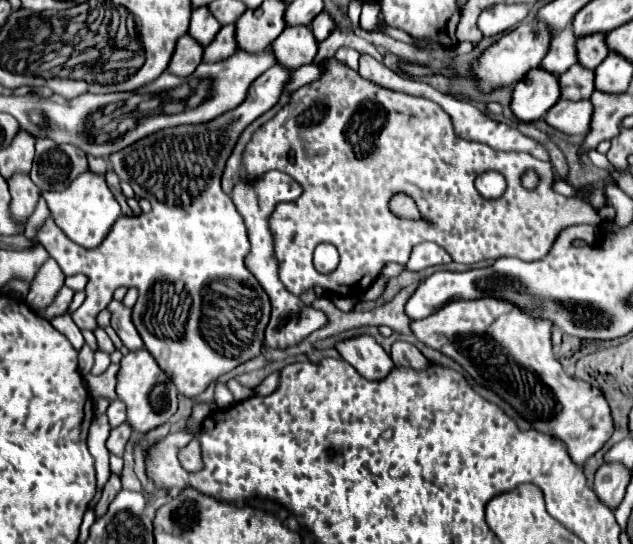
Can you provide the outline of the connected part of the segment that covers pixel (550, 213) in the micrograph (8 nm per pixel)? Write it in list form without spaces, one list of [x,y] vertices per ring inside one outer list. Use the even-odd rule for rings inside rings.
[[[334,58],[326,60],[324,66],[326,74],[322,80],[298,88],[290,102],[270,122],[256,130],[242,158],[242,166],[248,176],[258,176],[266,170],[280,170],[298,180],[302,186],[302,196],[298,200],[276,204],[272,216],[268,218],[268,228],[274,236],[278,276],[284,288],[294,296],[320,286],[338,296],[360,298],[360,294],[364,294],[364,290],[380,276],[386,264],[406,264],[412,248],[426,240],[438,242],[446,248],[454,262],[462,264],[476,264],[480,260],[496,260],[502,256],[516,256],[532,262],[548,254],[562,228],[574,224],[600,224],[598,212],[594,212],[588,202],[566,198],[552,190],[554,174],[550,162],[536,160],[524,152],[496,152],[486,144],[464,140],[456,136],[450,116],[436,102],[422,96],[380,88]],[[436,114],[442,114],[442,118],[438,120]],[[528,168],[534,168],[540,174],[540,186],[534,192],[520,186],[520,176]],[[486,170],[498,170],[506,178],[508,188],[504,196],[486,200],[478,194],[474,180]],[[398,192],[408,194],[416,202],[422,216],[430,222],[408,220],[392,214],[390,200]],[[320,242],[330,242],[340,252],[340,264],[332,274],[320,274],[312,264],[314,248]]]

